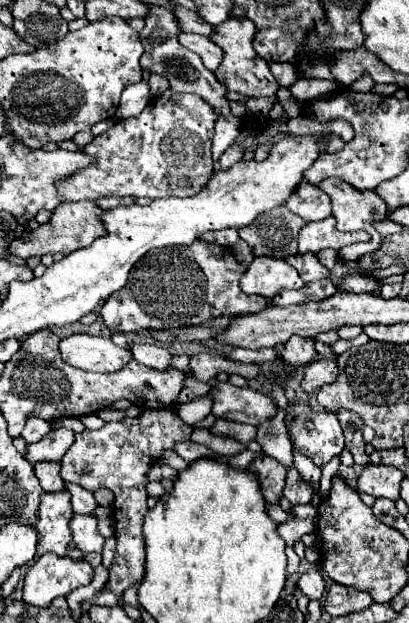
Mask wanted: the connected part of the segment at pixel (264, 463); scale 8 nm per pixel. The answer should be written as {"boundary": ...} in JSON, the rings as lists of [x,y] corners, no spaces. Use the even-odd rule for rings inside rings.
{"boundary":[[[263,455],[263,457],[257,457],[249,467],[247,467],[251,473],[257,473],[257,479],[259,479],[259,487],[261,487],[261,493],[265,495],[265,501],[267,503],[277,503],[283,495],[283,487],[285,487],[285,475],[287,475],[287,469]]]}

